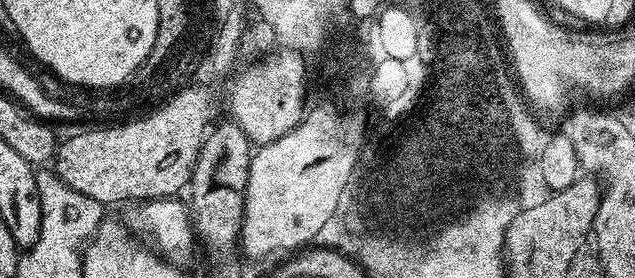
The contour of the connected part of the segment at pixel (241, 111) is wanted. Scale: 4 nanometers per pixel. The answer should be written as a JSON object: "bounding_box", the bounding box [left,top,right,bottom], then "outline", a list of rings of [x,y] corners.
{"bounding_box":[226,46,307,145],"outline":[[[282,46],[247,63],[250,64],[247,68],[239,67],[229,77],[230,85],[226,88],[228,116],[247,135],[251,145],[271,144],[302,121],[307,107],[306,60],[303,53]]]}

